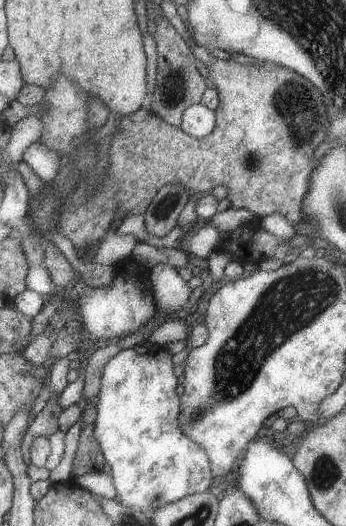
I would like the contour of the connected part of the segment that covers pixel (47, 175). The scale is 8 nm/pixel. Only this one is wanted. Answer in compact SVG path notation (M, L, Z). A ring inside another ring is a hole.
M41 141L32 143L24 151L22 159L45 183L56 182L63 167L62 156Z

